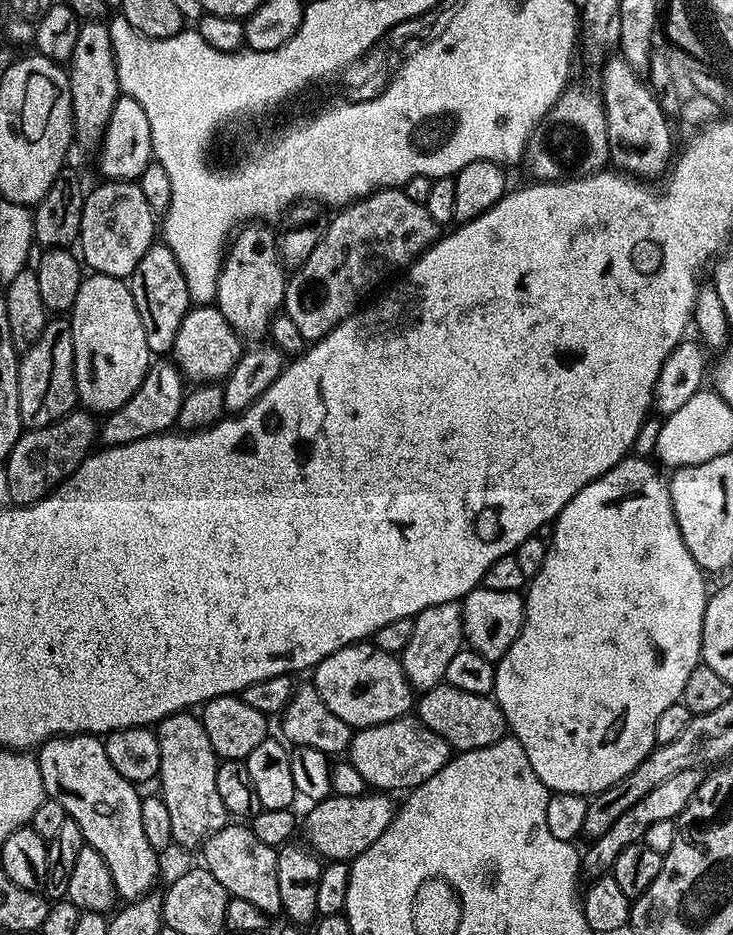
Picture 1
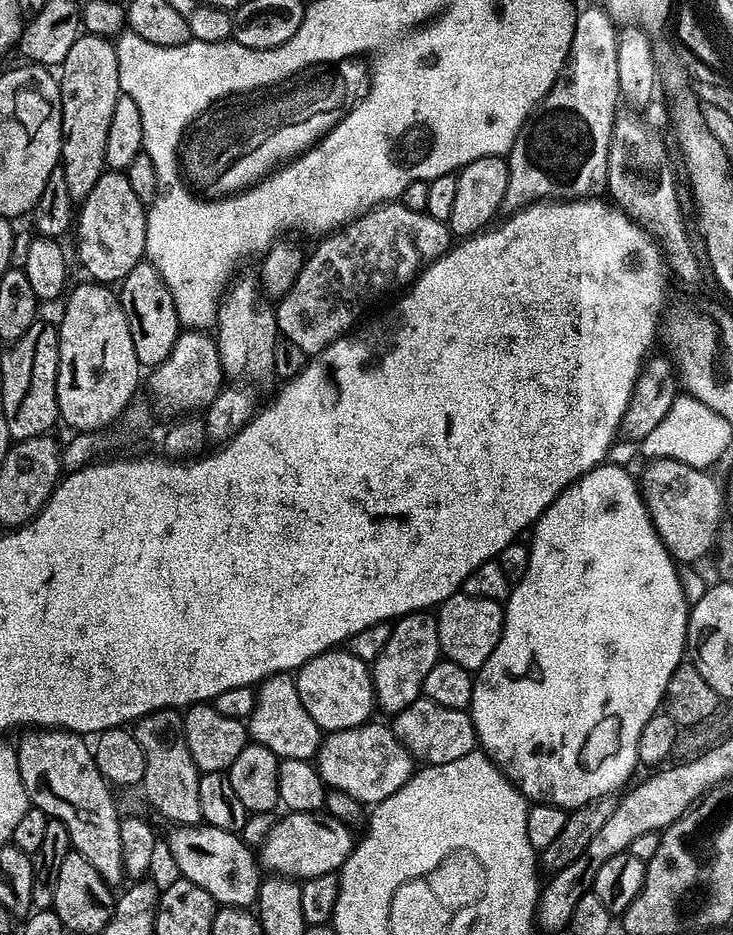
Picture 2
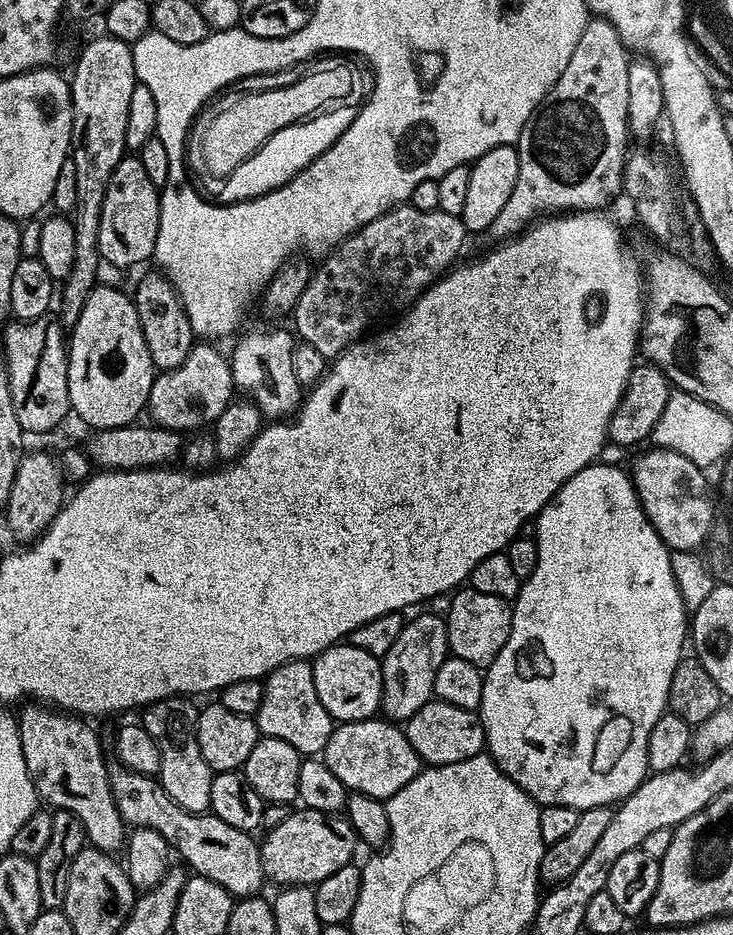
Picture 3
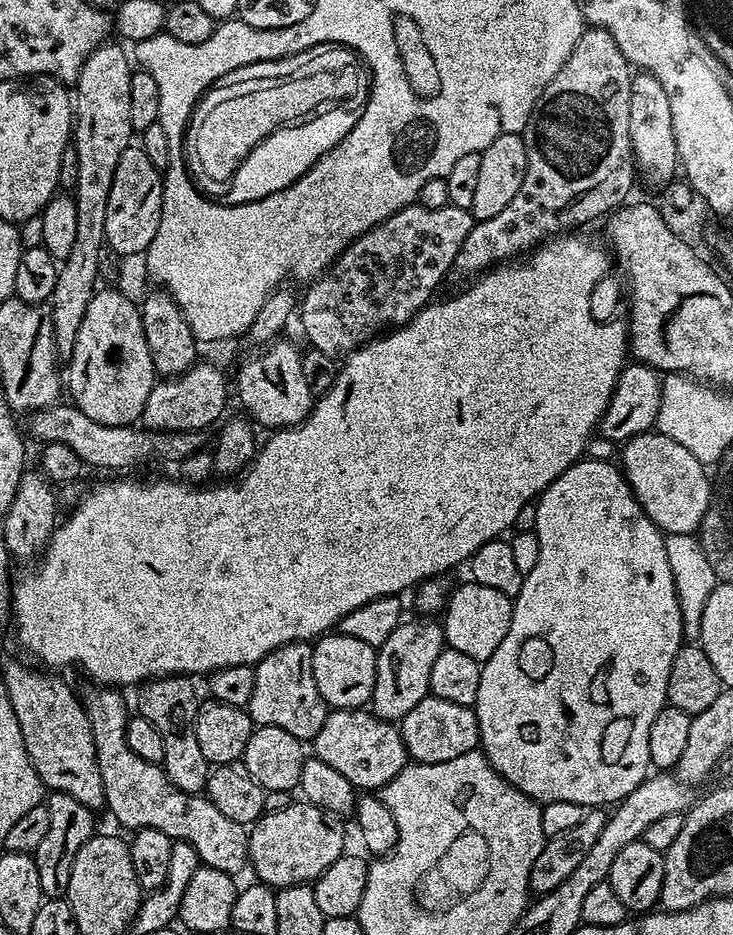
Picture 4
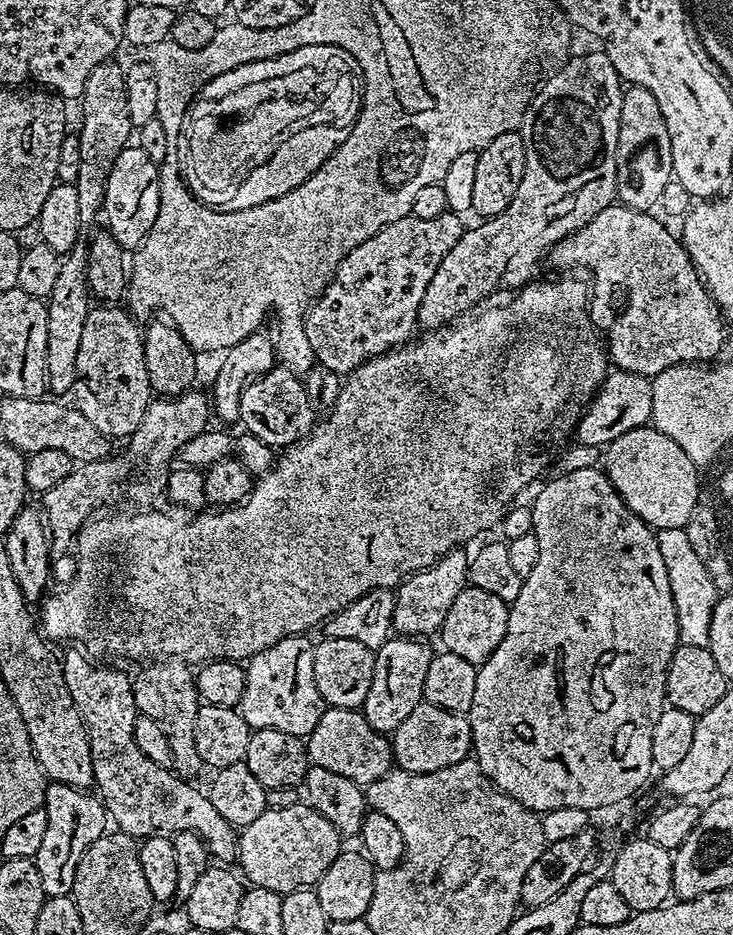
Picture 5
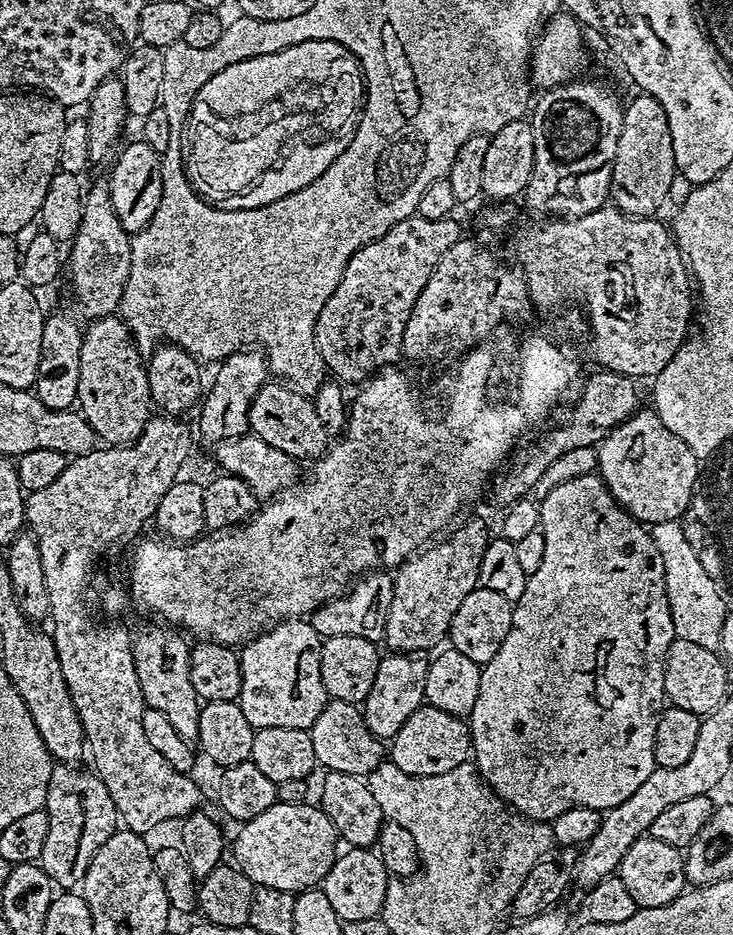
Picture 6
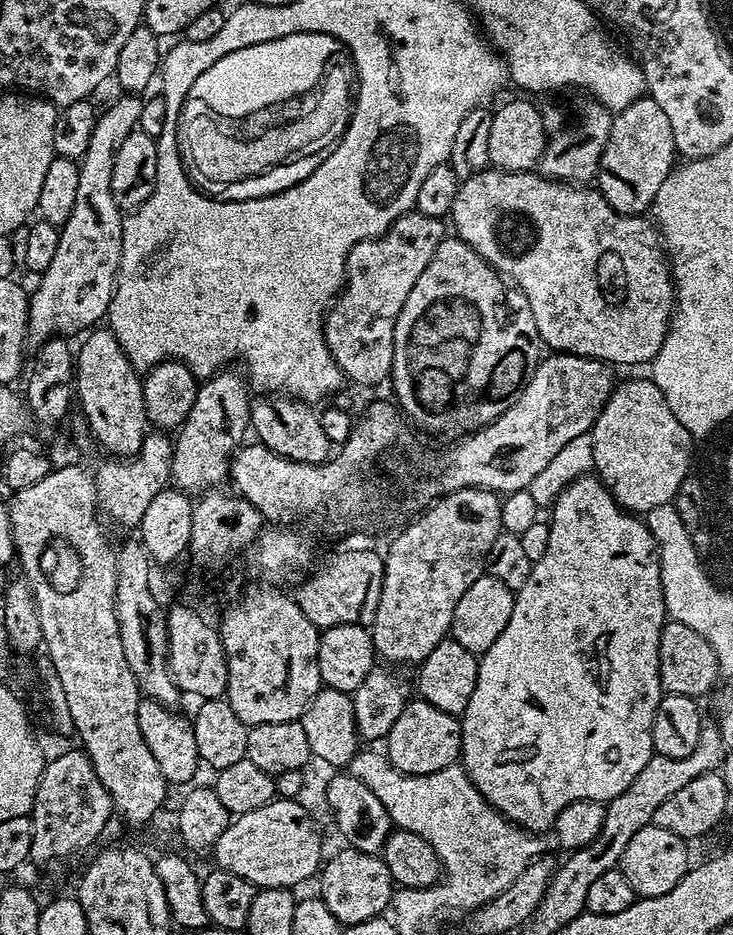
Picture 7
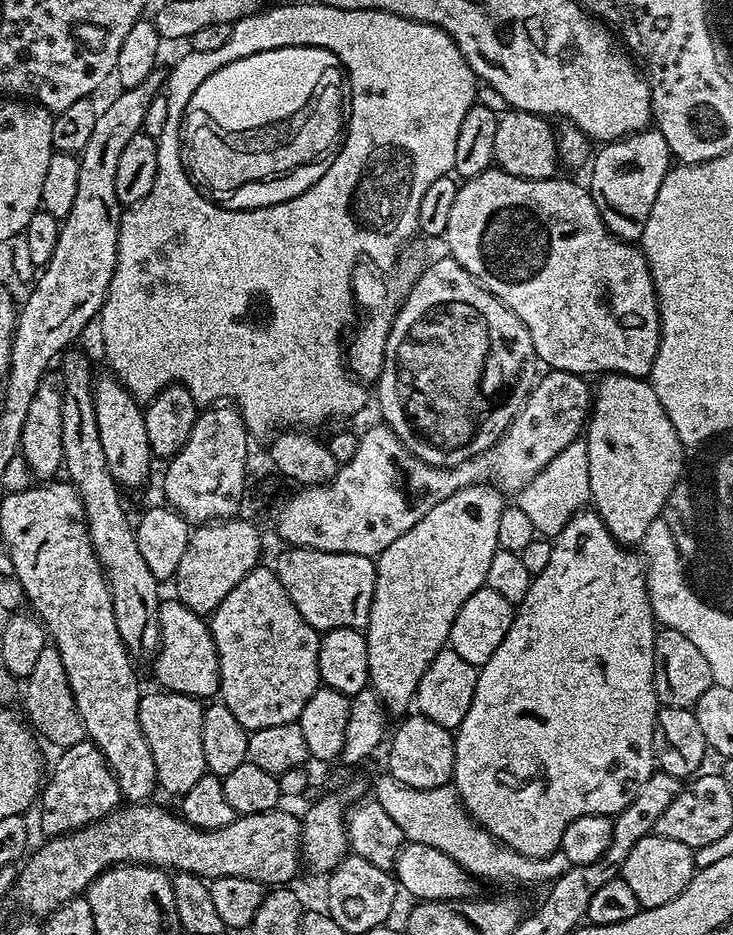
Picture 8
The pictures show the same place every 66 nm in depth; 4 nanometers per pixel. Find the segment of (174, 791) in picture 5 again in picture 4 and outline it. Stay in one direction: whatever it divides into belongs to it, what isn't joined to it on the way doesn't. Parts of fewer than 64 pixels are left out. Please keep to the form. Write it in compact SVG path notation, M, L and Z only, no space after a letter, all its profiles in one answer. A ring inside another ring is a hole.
M108 700L105 704L94 705L90 708L90 719L104 787L102 800L108 803L118 823L131 830L153 828L173 842L188 844L196 851L203 867L225 872L227 876L239 877L239 872L249 867L249 833L245 825L226 818L226 814L222 814L222 810L215 808L208 799L179 792L169 782L159 763L136 755L126 724L124 728L124 708L118 701Z

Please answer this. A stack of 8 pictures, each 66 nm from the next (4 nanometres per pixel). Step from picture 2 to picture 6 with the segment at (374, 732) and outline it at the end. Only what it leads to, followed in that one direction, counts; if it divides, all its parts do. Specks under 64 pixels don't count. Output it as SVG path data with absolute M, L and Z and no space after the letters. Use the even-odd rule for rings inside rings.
M332 700L325 704L312 724L310 735L316 763L328 772L341 772L343 776L364 778L373 772L386 756L385 745L369 731L361 709L352 702Z

